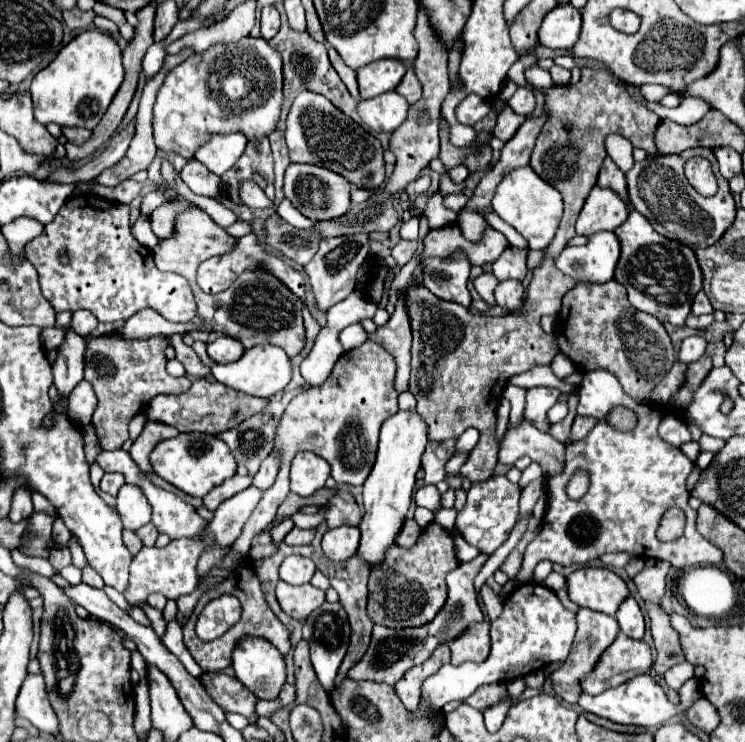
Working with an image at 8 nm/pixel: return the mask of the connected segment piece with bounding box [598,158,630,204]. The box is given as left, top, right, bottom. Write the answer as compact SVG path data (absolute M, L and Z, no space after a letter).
M606 158L606 160L604 160L602 170L600 170L600 176L598 176L598 186L600 186L600 188L610 188L610 190L614 190L626 204L630 204L630 202L628 202L628 190L626 190L624 172L612 162L612 158Z

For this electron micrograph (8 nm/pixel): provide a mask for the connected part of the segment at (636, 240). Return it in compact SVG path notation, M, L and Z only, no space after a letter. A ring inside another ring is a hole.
M630 210L628 220L618 226L616 236L622 246L620 262L616 266L614 280L628 290L628 300L636 310L656 316L660 322L682 326L690 314L694 296L702 290L702 270L696 262L692 248L682 242L672 242L652 228L652 224L636 210Z

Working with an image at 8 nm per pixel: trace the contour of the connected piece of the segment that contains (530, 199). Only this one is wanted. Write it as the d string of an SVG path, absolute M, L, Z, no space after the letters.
M524 166L524 168L512 170L498 184L496 194L492 198L492 210L528 240L530 250L542 250L552 242L560 226L564 204L562 204L562 194L554 190L554 186L548 186L548 182L544 182L538 174L534 174L530 166Z

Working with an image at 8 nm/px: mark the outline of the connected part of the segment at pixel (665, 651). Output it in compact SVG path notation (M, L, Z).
M646 604L646 608L648 608L648 616L652 620L652 636L654 636L654 644L656 644L656 652L658 652L656 662L654 662L654 672L658 676L662 676L668 668L684 662L684 654L680 650L678 634L670 626L670 616L654 604Z

